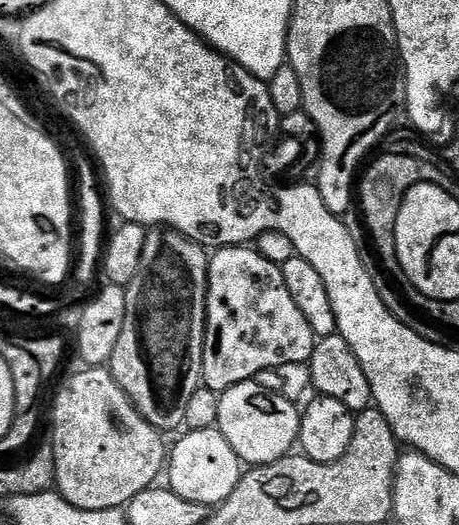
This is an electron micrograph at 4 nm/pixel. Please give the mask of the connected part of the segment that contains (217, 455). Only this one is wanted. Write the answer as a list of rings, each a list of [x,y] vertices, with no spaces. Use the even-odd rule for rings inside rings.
[[[218,427],[205,430],[184,431],[175,448],[170,449],[169,463],[165,468],[165,480],[172,492],[189,502],[197,502],[204,506],[218,506],[223,504],[233,494],[239,485],[245,468],[239,455],[229,446],[227,439],[219,433]]]

